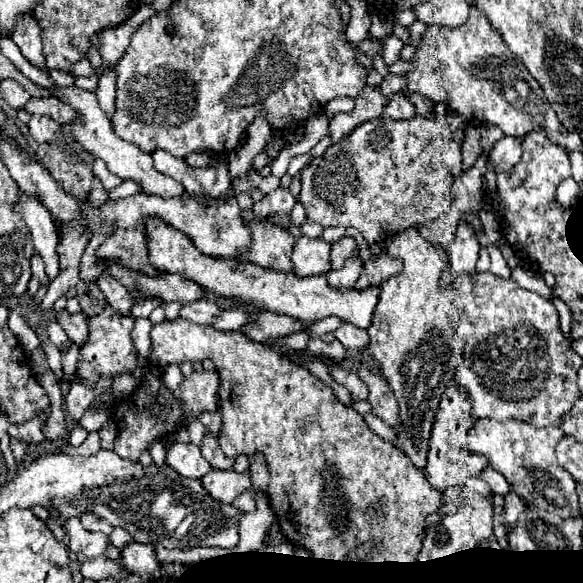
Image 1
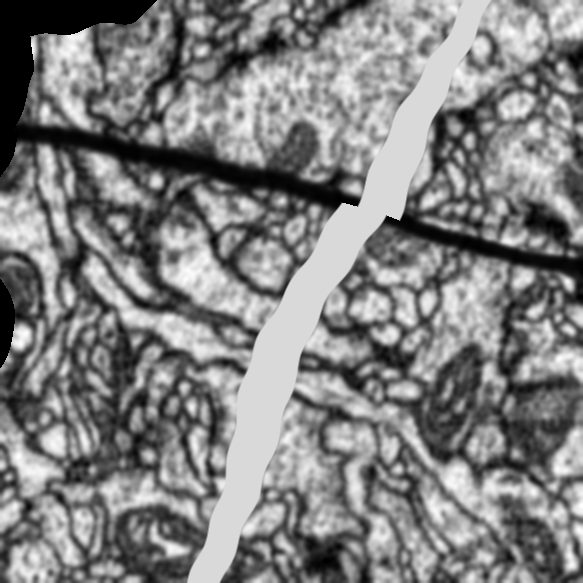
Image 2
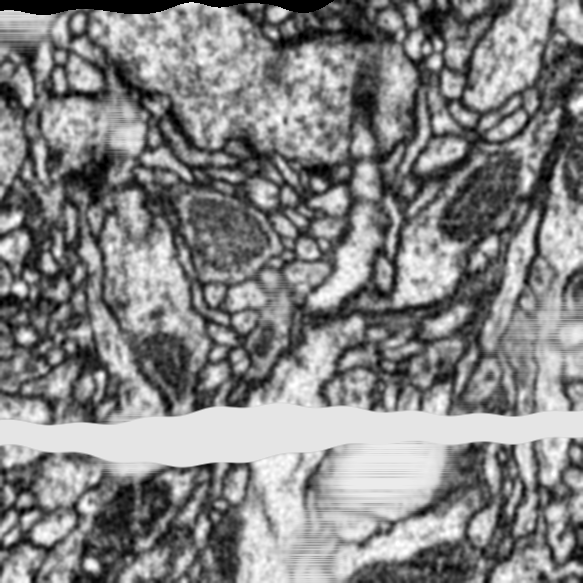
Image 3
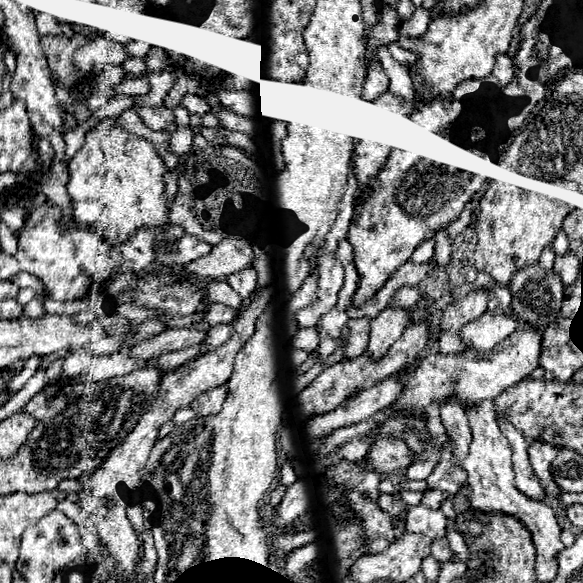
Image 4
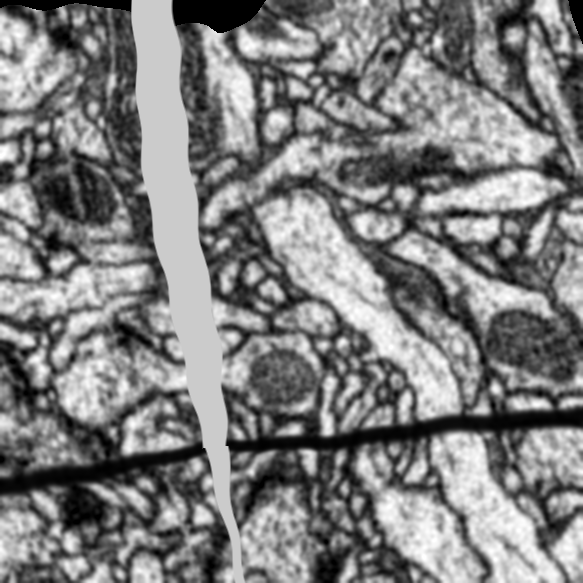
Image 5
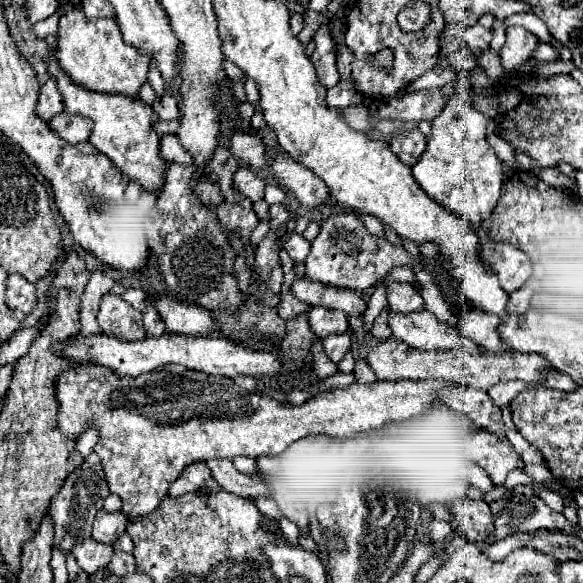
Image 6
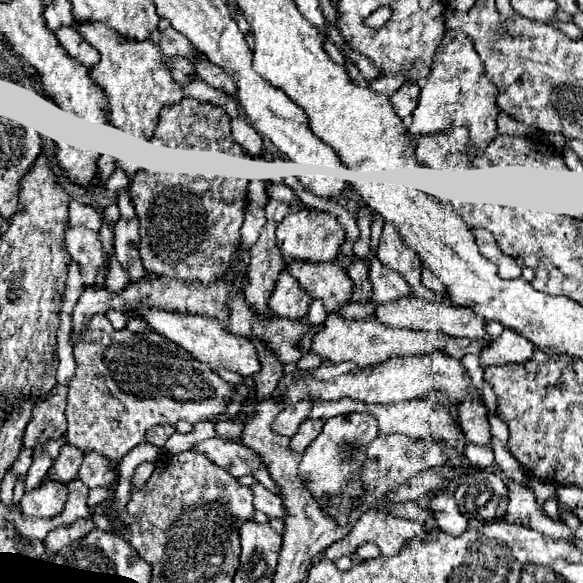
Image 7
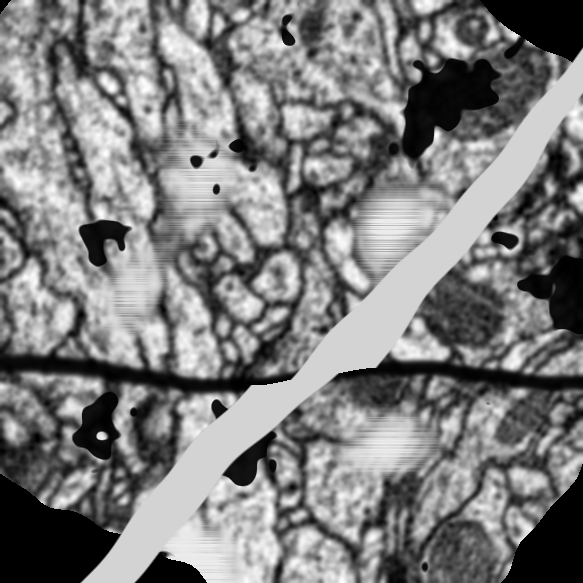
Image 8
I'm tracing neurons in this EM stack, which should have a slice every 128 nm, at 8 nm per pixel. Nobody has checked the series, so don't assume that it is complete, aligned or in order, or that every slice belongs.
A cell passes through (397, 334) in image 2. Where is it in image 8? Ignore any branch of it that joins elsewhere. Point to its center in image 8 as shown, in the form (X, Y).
(279, 279)

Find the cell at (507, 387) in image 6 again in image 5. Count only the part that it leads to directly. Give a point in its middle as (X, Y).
(59, 259)

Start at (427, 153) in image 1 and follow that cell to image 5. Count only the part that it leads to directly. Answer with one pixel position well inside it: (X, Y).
(276, 371)

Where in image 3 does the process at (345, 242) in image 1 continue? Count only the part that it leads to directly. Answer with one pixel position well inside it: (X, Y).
(213, 294)

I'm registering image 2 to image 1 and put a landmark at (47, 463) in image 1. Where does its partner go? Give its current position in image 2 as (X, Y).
(48, 483)

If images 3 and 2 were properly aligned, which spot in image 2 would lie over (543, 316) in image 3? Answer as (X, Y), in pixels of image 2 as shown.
(56, 317)

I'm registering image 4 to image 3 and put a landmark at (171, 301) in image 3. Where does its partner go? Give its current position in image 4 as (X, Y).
(152, 253)

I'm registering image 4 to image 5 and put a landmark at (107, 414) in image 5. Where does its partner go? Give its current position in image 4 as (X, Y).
(66, 208)

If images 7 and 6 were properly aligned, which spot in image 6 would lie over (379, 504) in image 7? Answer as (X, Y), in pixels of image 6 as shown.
(421, 528)

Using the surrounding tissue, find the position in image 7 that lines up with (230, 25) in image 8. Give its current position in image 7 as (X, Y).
(463, 451)

